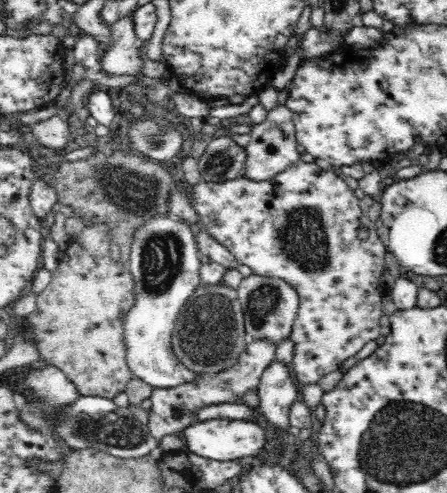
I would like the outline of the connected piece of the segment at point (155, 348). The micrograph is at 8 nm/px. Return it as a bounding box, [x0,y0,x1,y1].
[121,214,202,388]

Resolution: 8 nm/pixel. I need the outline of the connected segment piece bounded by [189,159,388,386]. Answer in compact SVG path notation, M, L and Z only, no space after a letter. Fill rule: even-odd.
M299 159L291 168L288 168L285 172L276 174L276 176L274 176L272 180L268 180L268 182L250 182L243 178L243 176L240 176L239 178L234 178L234 180L222 182L222 184L200 182L196 188L190 187L189 193L194 210L198 213L200 228L204 228L204 231L206 231L214 241L219 242L226 250L229 250L230 254L232 254L239 264L244 264L244 266L251 268L253 274L279 278L287 282L297 292L300 302L299 310L290 338L293 342L293 360L290 365L290 370L294 380L302 384L302 386L319 384L320 380L324 379L326 375L338 371L343 362L346 362L349 358L362 357L372 348L374 341L381 335L379 330L380 318L382 318L383 315L382 296L386 292L386 287L379 278L384 274L384 271L387 270L386 254L388 254L388 251L380 240L380 237L378 237L375 222L367 216L367 213L362 211L360 199L342 177L338 177L338 174L336 175L333 171L322 170L322 168L315 163L308 164L308 162L303 162ZM360 226L366 226L370 229L371 236L369 240L358 240L356 233Z

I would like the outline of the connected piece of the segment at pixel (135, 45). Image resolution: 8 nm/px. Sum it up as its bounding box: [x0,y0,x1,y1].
[98,16,144,76]

